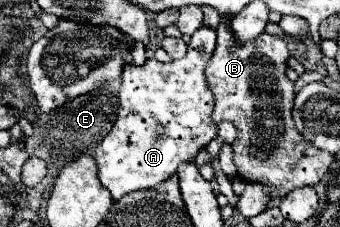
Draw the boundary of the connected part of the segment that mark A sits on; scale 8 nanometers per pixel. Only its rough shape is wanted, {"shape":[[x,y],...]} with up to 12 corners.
{"shape":[[179,61],[127,63],[99,181],[119,201],[217,137],[205,65]]}

